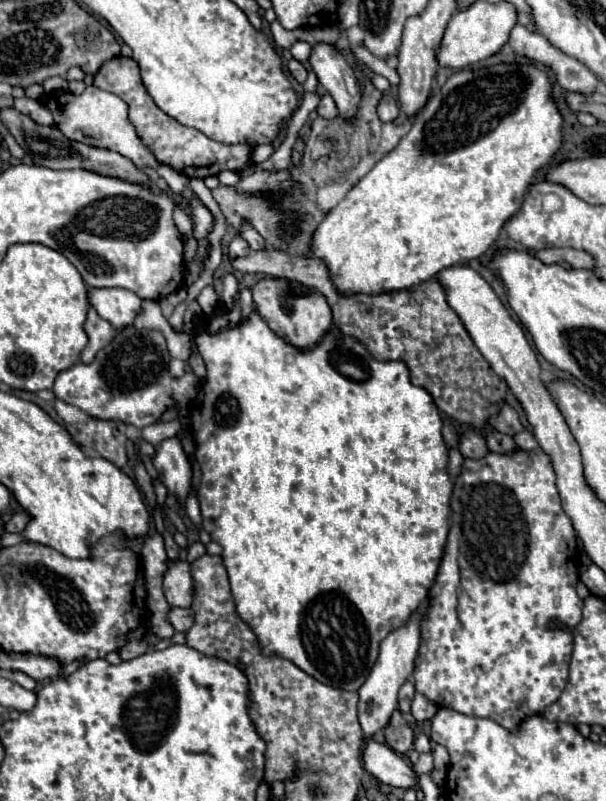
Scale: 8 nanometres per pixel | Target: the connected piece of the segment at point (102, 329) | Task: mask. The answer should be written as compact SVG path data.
M89 308L89 312L87 312L87 322L85 322L85 332L87 332L87 336L89 336L89 344L85 346L85 350L83 350L83 354L81 354L81 360L83 360L85 364L91 364L93 358L95 358L95 354L97 354L99 350L103 350L109 342L113 342L113 338L115 338L115 328L113 328L107 320L99 318L99 314L95 312L95 308Z

